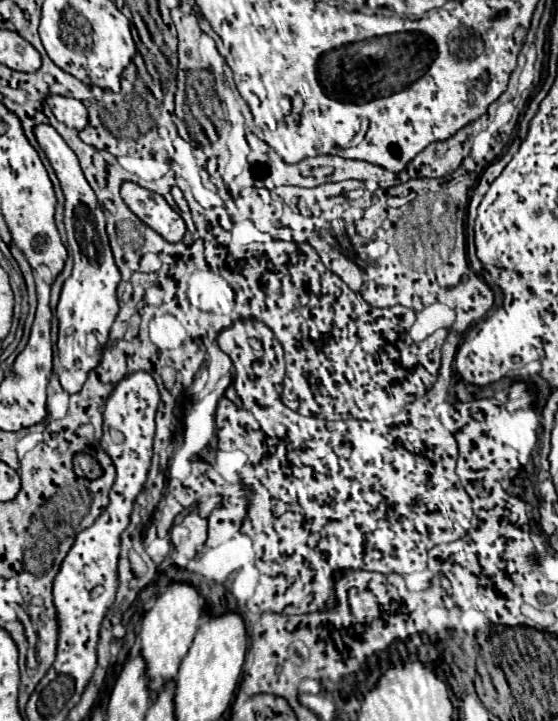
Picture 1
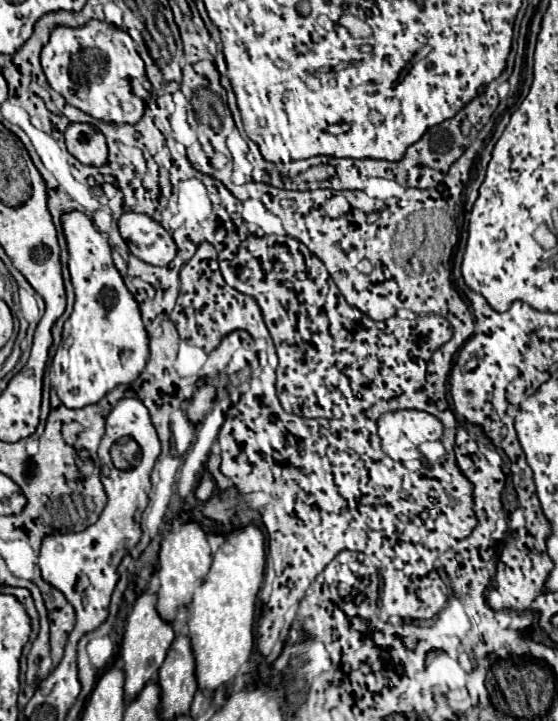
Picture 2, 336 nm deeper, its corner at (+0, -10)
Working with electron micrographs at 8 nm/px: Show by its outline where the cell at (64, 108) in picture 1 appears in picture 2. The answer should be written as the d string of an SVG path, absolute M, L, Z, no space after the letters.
M73 122L65 130L67 150L81 162L89 166L103 166L107 162L105 136L91 124Z

